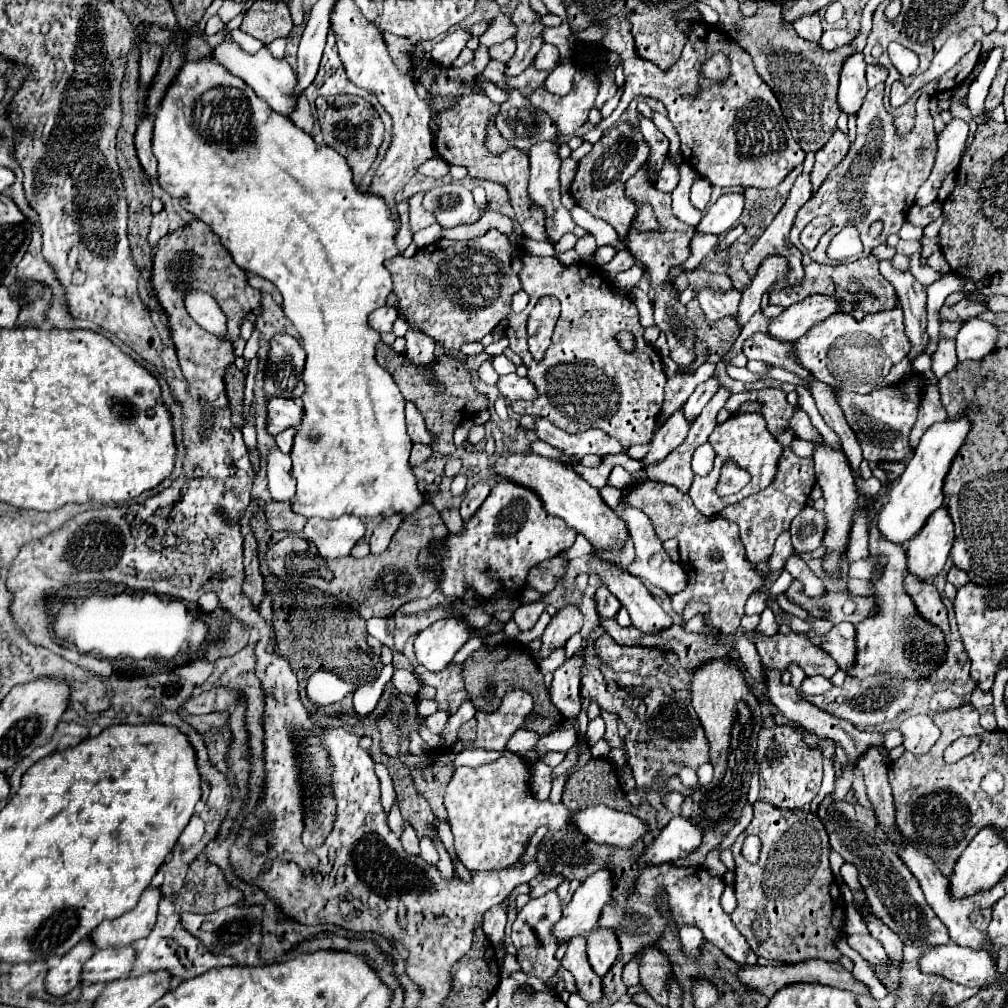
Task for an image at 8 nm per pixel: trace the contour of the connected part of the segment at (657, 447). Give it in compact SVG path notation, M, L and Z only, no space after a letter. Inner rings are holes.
M680 410L676 414L672 414L668 418L668 422L660 430L656 430L656 434L652 438L652 448L646 454L646 458L642 460L642 466L646 468L650 464L662 462L674 448L678 448L684 442L688 428L690 428L690 424L684 424L684 416L680 416Z

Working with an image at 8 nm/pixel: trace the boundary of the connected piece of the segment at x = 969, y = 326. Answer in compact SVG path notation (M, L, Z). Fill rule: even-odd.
M980 318L966 320L956 334L956 352L958 360L982 360L988 352L996 350L996 338L998 328L990 322L984 322Z

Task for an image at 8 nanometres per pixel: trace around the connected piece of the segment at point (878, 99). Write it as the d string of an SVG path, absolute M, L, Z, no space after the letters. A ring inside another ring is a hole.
M878 84L876 88L868 90L864 104L858 112L856 120L856 140L848 152L848 156L828 174L826 182L820 186L818 194L800 208L796 216L796 224L792 228L790 240L794 246L802 248L800 244L800 232L804 226L814 218L814 216L846 216L852 218L854 224L858 226L860 236L868 232L870 224L880 220L884 224L882 236L878 238L878 244L884 244L890 234L896 234L908 214L908 210L914 206L914 196L920 184L928 178L928 172L934 164L936 158L936 136L934 136L934 124L932 116L928 110L930 96L920 94L916 102L916 118L914 118L914 128L906 136L898 136L892 116L886 112L884 104L884 84ZM920 154L920 160L912 160L914 156ZM868 206L868 216L860 220L862 210Z

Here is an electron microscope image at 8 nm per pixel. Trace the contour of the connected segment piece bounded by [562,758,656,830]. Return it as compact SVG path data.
M592 758L584 768L580 768L578 772L572 774L572 778L564 784L564 792L562 792L562 800L564 800L564 806L572 812L580 810L580 808L588 808L588 806L596 806L596 804L608 804L608 808L612 810L618 810L618 812L630 812L630 814L636 814L636 818L644 820L648 830L654 830L654 824L656 822L656 810L644 800L642 806L634 808L632 804L628 804L624 800L624 790L618 782L618 774L616 774L616 768L612 762L608 760L598 760L598 758Z

